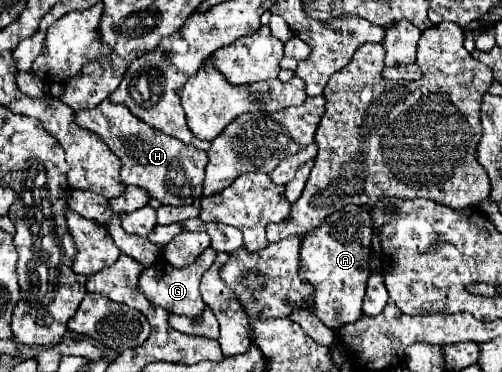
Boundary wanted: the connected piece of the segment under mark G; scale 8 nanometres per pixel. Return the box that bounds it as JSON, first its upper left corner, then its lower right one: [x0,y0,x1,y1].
[139,247,217,321]

